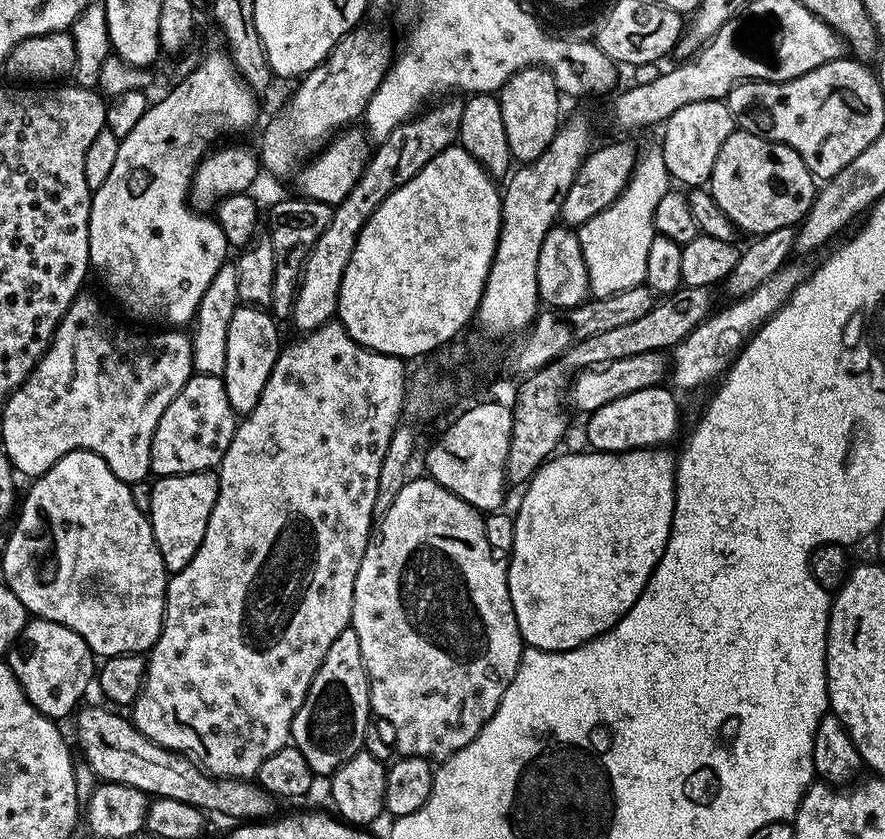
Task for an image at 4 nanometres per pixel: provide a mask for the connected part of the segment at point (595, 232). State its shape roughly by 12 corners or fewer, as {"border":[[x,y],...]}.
{"border":[[663,151],[578,235],[593,297],[644,284]]}

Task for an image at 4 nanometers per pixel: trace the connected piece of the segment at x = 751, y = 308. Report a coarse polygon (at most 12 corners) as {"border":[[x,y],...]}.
{"border":[[789,262],[671,349],[670,380],[719,377],[809,275]]}

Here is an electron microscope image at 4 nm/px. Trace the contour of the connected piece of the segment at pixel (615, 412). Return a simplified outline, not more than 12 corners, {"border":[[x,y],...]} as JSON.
{"border":[[671,387],[634,390],[587,417],[587,447],[667,445],[680,428]]}

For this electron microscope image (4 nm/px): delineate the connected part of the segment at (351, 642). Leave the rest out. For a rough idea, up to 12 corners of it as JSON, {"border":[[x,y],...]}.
{"border":[[349,626],[330,642],[290,740],[328,778],[363,749],[368,671]]}

